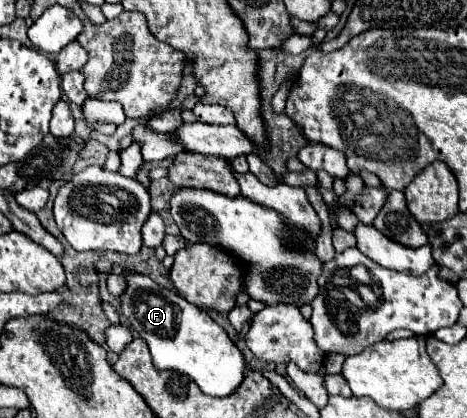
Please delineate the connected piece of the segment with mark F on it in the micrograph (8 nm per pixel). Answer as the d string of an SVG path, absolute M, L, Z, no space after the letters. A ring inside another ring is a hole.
M127 275L127 291L121 295L121 311L149 345L157 369L173 369L189 375L203 393L211 397L227 397L245 377L243 353L207 313L189 305L177 293L157 285L147 275Z

